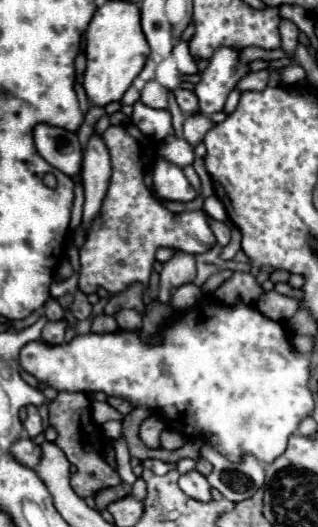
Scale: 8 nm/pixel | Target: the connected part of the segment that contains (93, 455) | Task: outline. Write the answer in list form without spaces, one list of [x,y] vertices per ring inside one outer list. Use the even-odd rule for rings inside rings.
[[[58,393],[56,399],[48,401],[50,411],[50,425],[58,431],[56,445],[68,455],[68,461],[76,465],[76,473],[72,475],[72,489],[82,499],[94,497],[98,491],[106,487],[120,485],[118,473],[104,461],[104,431],[102,427],[90,417],[92,415],[92,401],[86,393]]]

